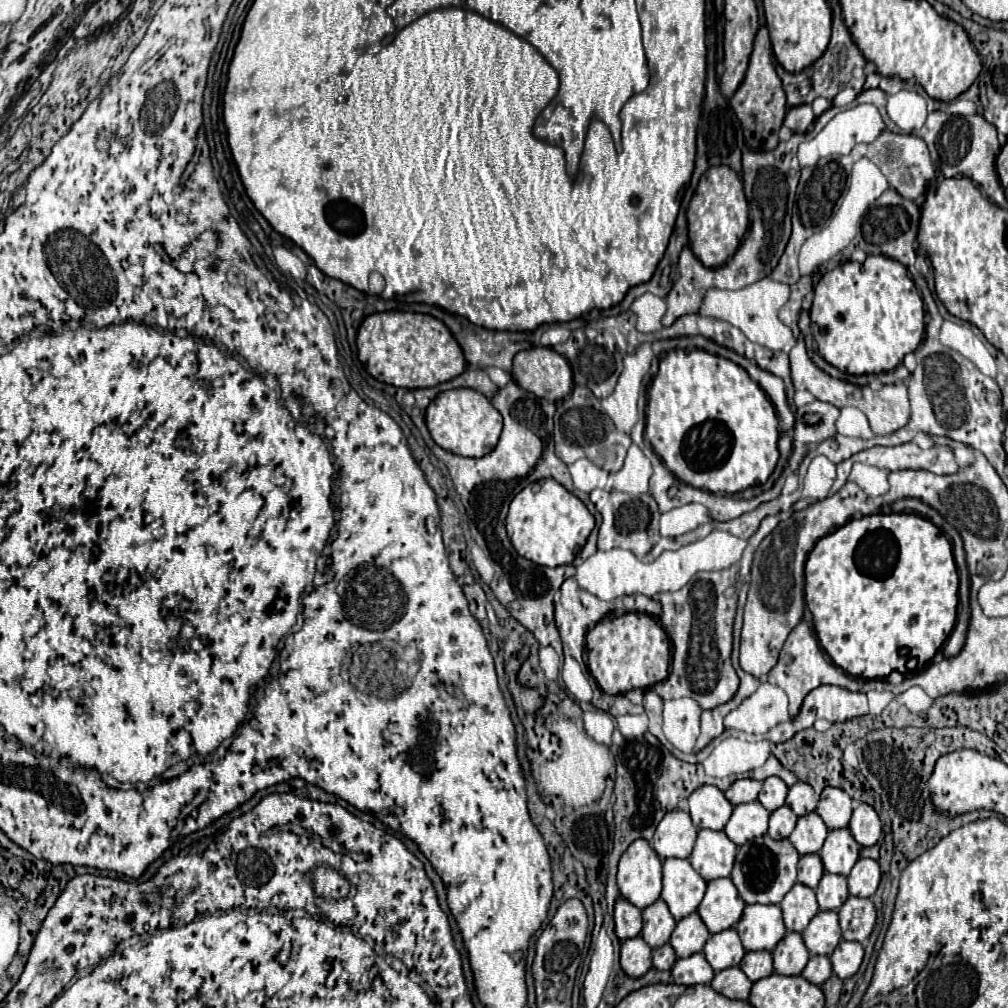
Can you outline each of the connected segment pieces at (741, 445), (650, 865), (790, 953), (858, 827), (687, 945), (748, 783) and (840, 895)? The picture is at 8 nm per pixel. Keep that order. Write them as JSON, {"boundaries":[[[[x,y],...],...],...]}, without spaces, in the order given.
{"boundaries":[[[[672,350],[660,360],[660,370],[648,392],[644,436],[676,478],[714,494],[736,494],[764,484],[780,458],[778,416],[764,390],[750,380],[744,368],[704,350]]],[[[636,840],[618,864],[620,896],[644,910],[660,898],[662,862],[646,840]]],[[[790,932],[774,948],[774,972],[782,976],[798,976],[810,960],[810,952],[804,946],[804,940],[798,932]]],[[[858,804],[854,808],[854,814],[852,814],[848,828],[850,828],[854,840],[864,848],[874,846],[878,842],[878,838],[882,836],[880,818],[874,812],[874,808],[868,806],[868,804]]],[[[694,912],[676,924],[676,930],[672,932],[672,938],[670,938],[670,946],[674,948],[678,958],[688,958],[696,952],[702,952],[708,938],[710,938],[708,928]]],[[[736,780],[724,794],[732,806],[754,802],[762,790],[762,782],[758,780]]],[[[824,874],[818,888],[816,888],[816,898],[820,904],[820,910],[838,910],[840,904],[848,898],[848,886],[844,876],[836,874]]]]}

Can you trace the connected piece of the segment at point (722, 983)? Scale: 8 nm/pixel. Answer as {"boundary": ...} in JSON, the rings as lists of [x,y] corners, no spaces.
{"boundary":[[[728,968],[716,972],[710,986],[730,1000],[748,1000],[752,982],[746,978],[746,974],[740,968]]]}

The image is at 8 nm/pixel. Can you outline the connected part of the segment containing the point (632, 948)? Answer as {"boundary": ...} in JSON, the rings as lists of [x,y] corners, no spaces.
{"boundary":[[[630,938],[622,942],[620,966],[628,978],[640,978],[652,968],[652,948],[640,938]]]}

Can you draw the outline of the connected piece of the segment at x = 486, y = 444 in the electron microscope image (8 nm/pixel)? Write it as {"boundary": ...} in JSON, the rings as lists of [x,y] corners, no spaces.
{"boundary":[[[458,388],[442,392],[432,400],[426,410],[426,426],[440,448],[458,456],[482,458],[490,454],[500,440],[502,416],[484,394],[470,388]]]}

